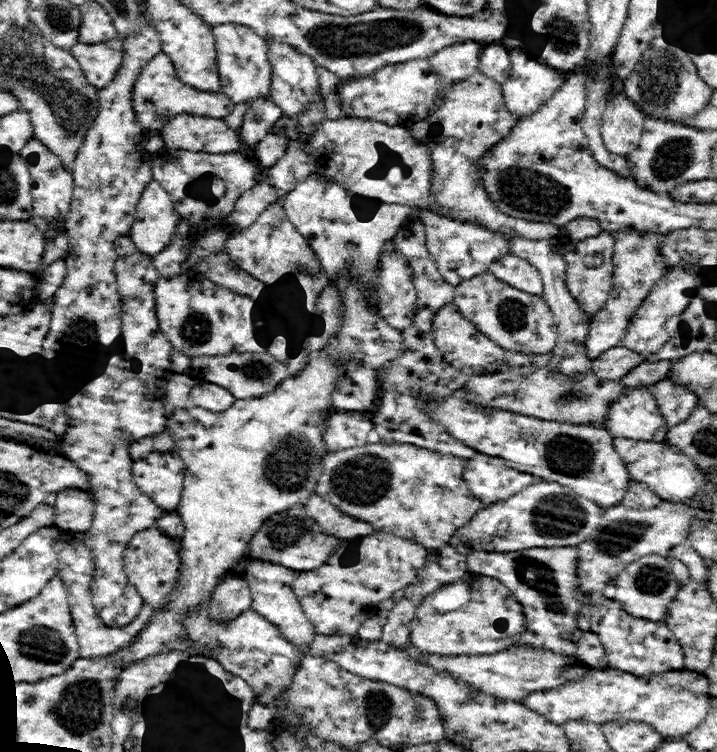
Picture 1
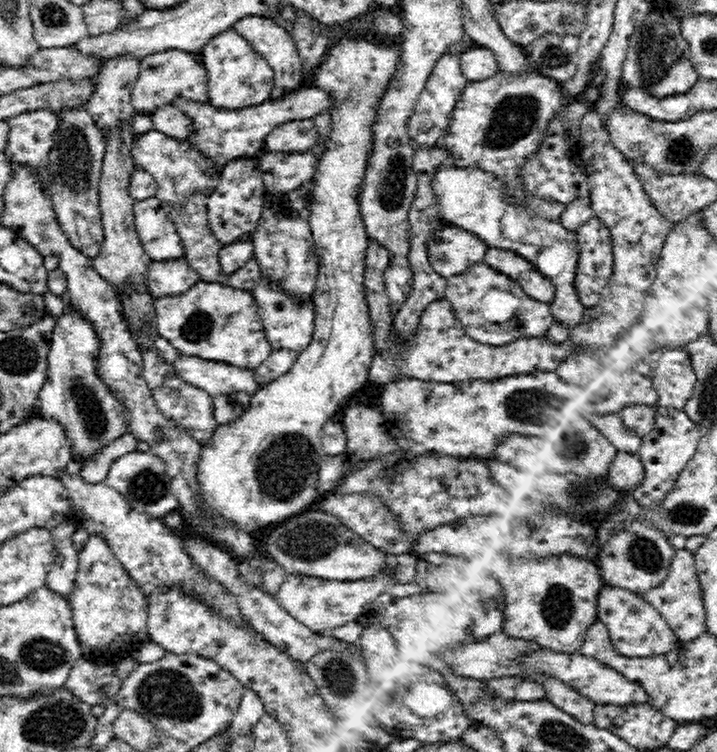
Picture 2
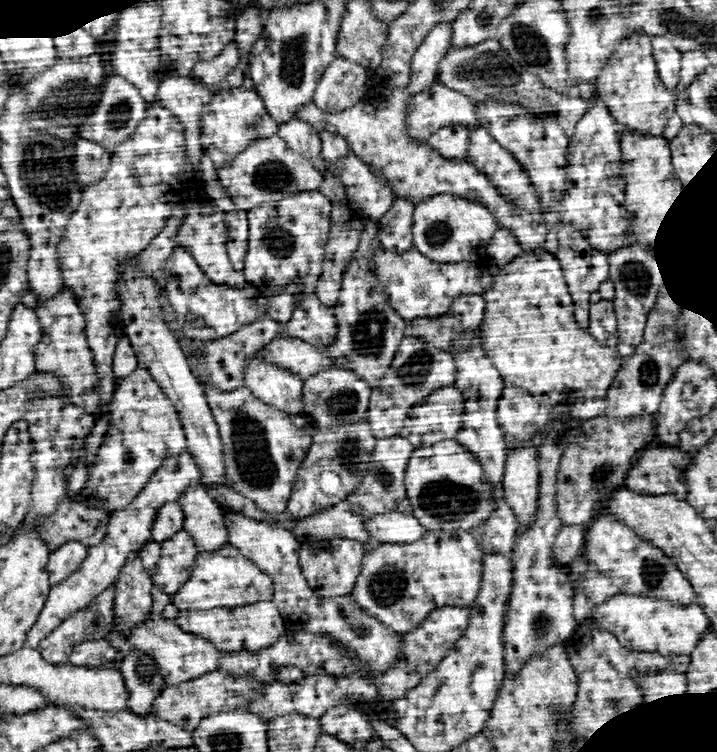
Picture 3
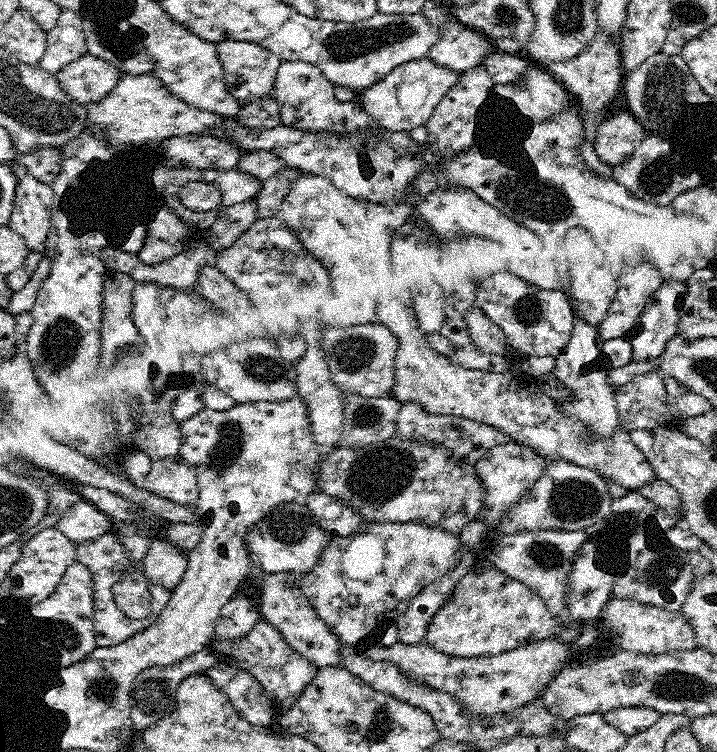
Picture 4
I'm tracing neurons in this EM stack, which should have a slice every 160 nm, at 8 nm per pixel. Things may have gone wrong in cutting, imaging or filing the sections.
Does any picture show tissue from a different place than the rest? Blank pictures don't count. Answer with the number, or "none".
none

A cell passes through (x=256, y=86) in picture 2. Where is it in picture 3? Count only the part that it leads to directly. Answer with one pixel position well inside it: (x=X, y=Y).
(x=64, y=559)

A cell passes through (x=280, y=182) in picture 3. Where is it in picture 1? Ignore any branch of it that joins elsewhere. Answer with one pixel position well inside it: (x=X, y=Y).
(x=590, y=273)

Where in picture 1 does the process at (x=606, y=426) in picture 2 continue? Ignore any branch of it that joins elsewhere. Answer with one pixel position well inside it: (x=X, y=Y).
(x=673, y=475)

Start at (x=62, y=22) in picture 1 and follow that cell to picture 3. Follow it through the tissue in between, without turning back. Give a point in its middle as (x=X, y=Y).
(x=80, y=751)

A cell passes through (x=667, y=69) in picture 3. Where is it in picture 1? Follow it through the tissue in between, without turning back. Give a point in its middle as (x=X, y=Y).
(x=630, y=740)

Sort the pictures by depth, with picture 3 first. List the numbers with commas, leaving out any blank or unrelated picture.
3, 4, 1, 2

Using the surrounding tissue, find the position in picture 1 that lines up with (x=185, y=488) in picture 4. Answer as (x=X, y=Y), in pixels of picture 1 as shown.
(x=177, y=483)

